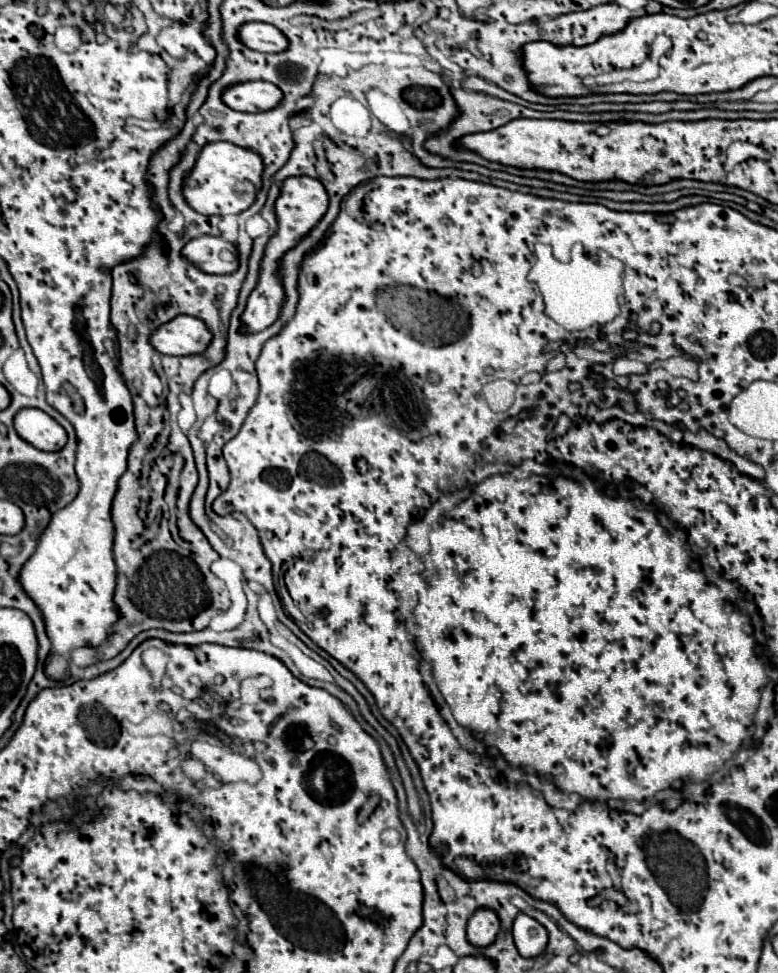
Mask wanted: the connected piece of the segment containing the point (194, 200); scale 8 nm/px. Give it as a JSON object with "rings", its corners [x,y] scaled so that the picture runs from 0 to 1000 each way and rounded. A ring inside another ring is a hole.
{"rings":[[[296,146],[265,148],[257,154],[249,173],[234,187],[234,201],[239,203],[242,212],[249,214],[254,220],[265,220],[265,222],[308,220],[326,208],[329,197],[334,195],[337,173],[339,173],[337,162],[319,152],[308,152]],[[308,187],[316,187],[316,189],[311,189],[306,195]]]}

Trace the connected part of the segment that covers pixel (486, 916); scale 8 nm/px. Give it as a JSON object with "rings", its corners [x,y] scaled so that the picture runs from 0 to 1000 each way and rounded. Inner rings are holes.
{"rings":[[[617,933],[602,946],[602,968],[607,972],[625,974],[625,972],[635,970],[635,964],[640,962],[640,956],[643,956],[640,941],[627,933]]]}

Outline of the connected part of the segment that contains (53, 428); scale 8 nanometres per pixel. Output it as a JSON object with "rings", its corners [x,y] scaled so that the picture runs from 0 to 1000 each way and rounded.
{"rings":[[[28,419],[18,428],[18,440],[28,452],[57,465],[75,465],[85,456],[85,442],[49,419]]]}

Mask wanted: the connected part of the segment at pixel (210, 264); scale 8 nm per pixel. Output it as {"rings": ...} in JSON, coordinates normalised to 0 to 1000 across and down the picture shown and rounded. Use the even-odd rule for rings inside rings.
{"rings":[[[257,243],[234,255],[234,263],[265,282],[296,282],[306,277],[303,251],[283,243]]]}

